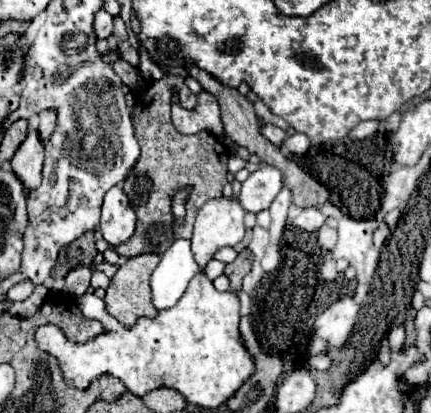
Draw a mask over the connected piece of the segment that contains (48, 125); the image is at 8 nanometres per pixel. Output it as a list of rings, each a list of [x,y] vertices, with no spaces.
[[[43,110],[39,114],[39,134],[43,136],[43,140],[47,140],[51,136],[51,132],[55,130],[55,124],[57,124],[57,112],[55,110]]]

